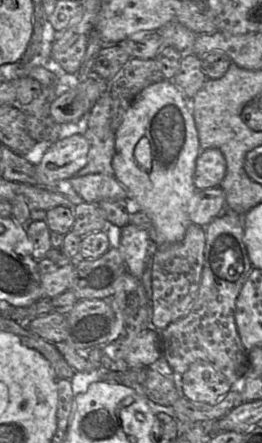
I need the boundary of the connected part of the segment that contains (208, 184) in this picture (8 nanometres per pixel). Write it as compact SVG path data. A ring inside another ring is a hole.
M217 148L204 149L200 152L194 172L194 185L197 189L218 187L226 174L226 160Z

